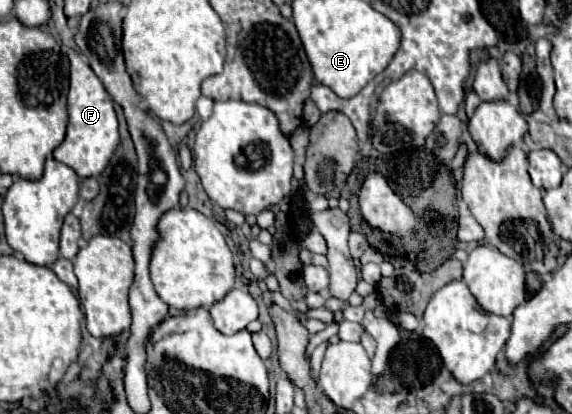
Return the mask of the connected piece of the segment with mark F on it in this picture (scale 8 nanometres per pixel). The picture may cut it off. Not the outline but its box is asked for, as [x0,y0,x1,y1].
[53,50,119,178]

